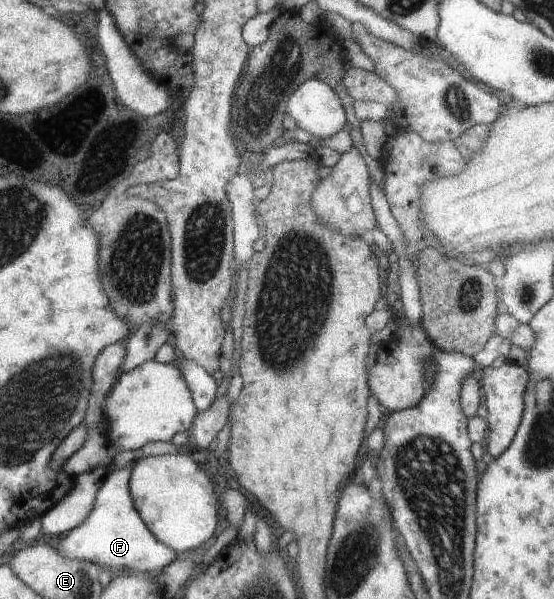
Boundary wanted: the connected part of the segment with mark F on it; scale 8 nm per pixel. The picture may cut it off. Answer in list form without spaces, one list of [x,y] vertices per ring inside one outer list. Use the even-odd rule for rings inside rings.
[[[132,465],[129,466],[119,471],[111,468],[98,492],[95,508],[84,524],[58,538],[44,541],[54,552],[65,557],[66,561],[88,562],[112,572],[112,575],[121,571],[153,574],[162,571],[178,558],[148,531],[134,509],[129,494]]]

